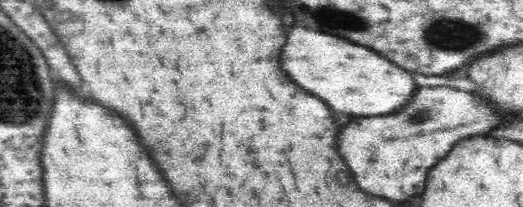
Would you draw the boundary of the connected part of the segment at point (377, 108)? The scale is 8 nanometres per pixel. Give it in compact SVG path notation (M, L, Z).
M294 27L290 31L282 51L282 69L300 87L324 99L330 109L364 117L400 111L419 87L408 70L384 59L378 52L308 27Z

